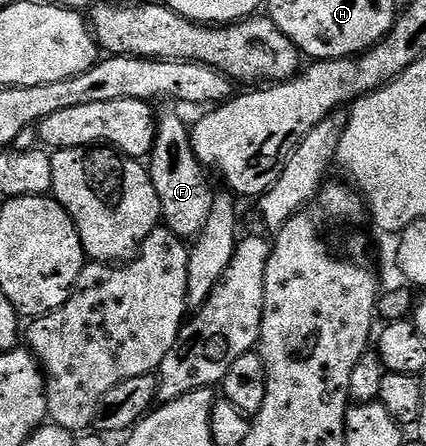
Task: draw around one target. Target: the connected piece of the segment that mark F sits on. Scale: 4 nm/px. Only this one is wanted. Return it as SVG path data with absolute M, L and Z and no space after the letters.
M159 113L156 118L158 134L154 137L154 146L148 155L148 169L152 188L156 188L156 196L160 196L160 208L162 209L161 225L174 233L177 238L183 240L197 239L202 233L204 224L208 220L208 212L214 207L215 191L210 191L210 182L205 178L204 167L199 162L194 145L190 143L191 127L178 114Z

